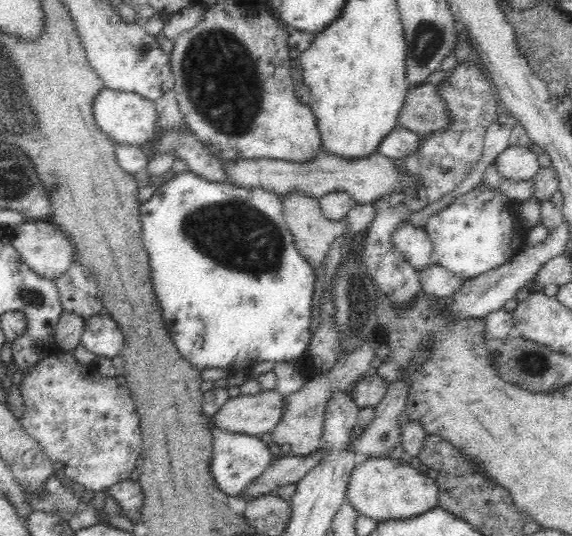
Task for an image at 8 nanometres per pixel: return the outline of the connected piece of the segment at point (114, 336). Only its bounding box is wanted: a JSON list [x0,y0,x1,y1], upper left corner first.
[80,313,125,358]

